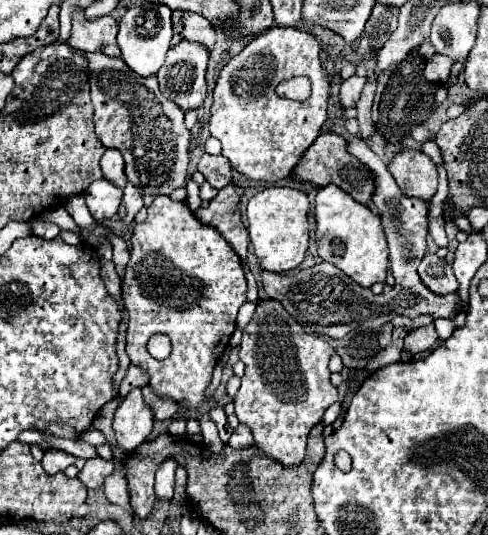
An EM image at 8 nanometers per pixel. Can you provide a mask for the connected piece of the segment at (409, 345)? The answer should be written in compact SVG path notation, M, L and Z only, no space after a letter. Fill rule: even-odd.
M434 324L430 326L420 326L420 328L414 328L406 334L404 338L404 348L402 352L408 352L408 354L420 354L420 352L426 352L430 350L432 346L436 346L438 342L438 334L434 330Z

